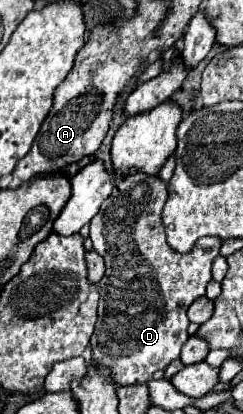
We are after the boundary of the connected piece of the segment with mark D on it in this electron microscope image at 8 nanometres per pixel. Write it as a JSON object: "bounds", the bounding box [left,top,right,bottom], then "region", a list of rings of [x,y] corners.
{"bounds":[90,171,222,385],"region":[[[144,171],[126,175],[112,191],[112,195],[102,203],[100,213],[90,221],[90,239],[94,249],[106,261],[104,279],[98,285],[100,307],[94,335],[90,339],[92,365],[96,369],[104,367],[110,371],[110,381],[114,385],[134,385],[148,383],[152,373],[164,369],[170,361],[178,359],[182,345],[188,341],[188,317],[186,311],[194,299],[206,293],[206,285],[212,279],[210,269],[214,257],[220,253],[222,239],[198,239],[188,255],[174,251],[166,243],[166,229],[162,225],[162,207],[166,201],[166,181],[160,175],[146,175]]]}

